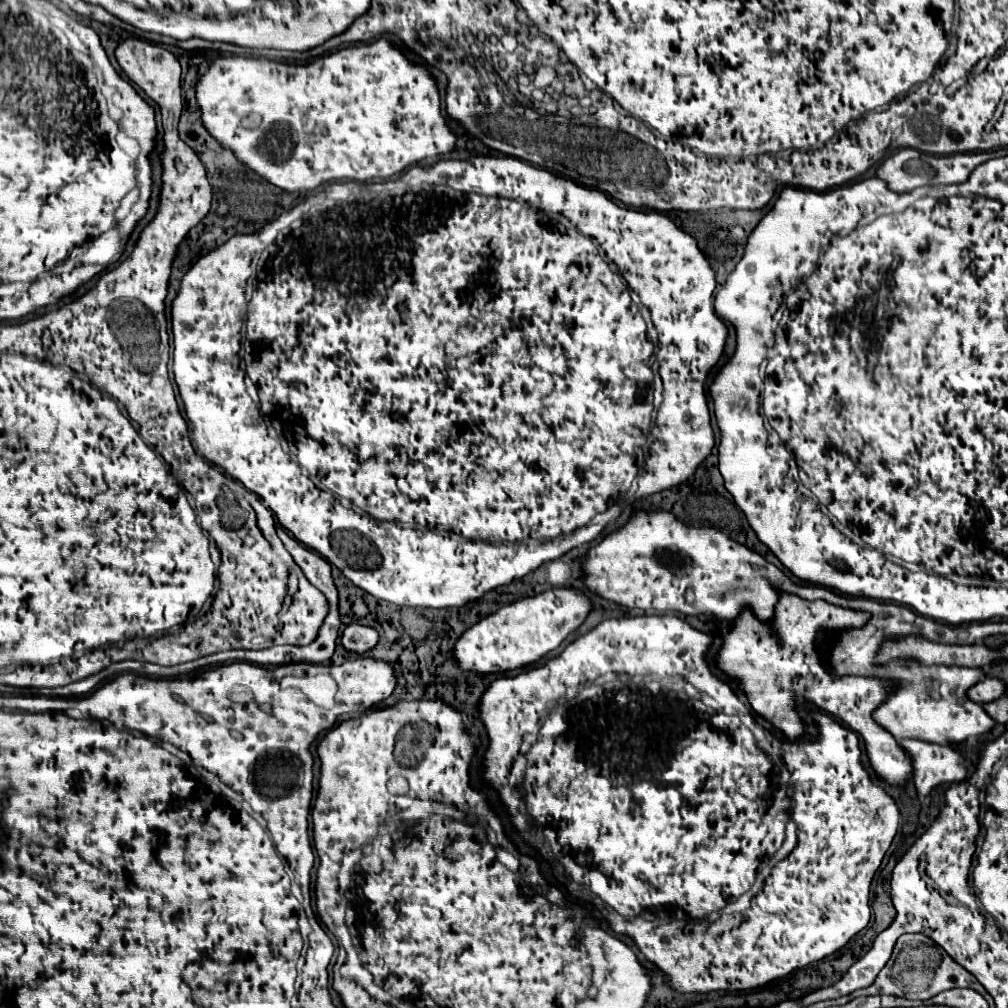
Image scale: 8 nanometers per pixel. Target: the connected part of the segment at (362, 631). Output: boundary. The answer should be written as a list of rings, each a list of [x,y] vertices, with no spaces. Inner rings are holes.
[[[348,625],[342,633],[340,643],[344,645],[346,651],[360,655],[378,643],[378,633],[364,625]]]

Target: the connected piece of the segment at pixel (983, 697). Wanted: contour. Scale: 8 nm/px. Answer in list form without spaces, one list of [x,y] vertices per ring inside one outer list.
[[[980,679],[976,685],[972,685],[966,693],[974,703],[990,703],[1004,695],[1004,683],[1000,679]]]

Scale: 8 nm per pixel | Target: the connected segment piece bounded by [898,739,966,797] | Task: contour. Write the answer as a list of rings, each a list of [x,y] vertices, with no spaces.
[[[904,739],[898,745],[906,751],[912,763],[912,781],[918,797],[928,795],[940,783],[958,783],[966,777],[962,757],[950,747],[924,743],[918,739]]]

